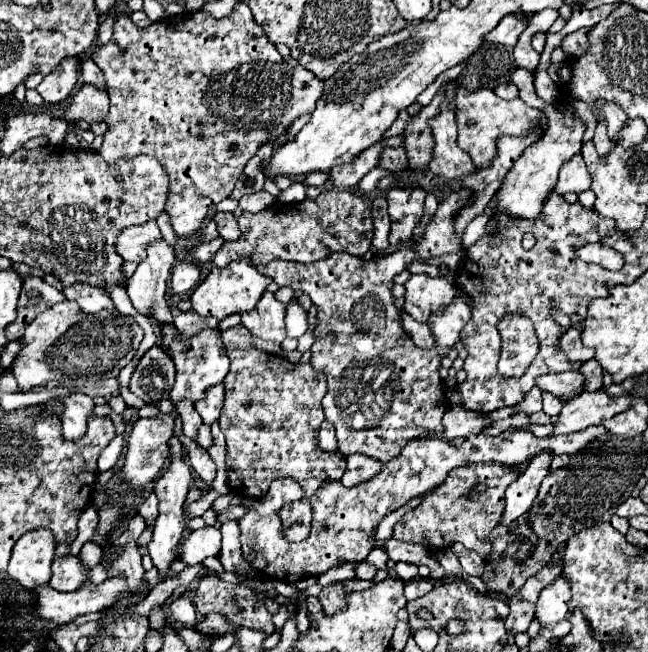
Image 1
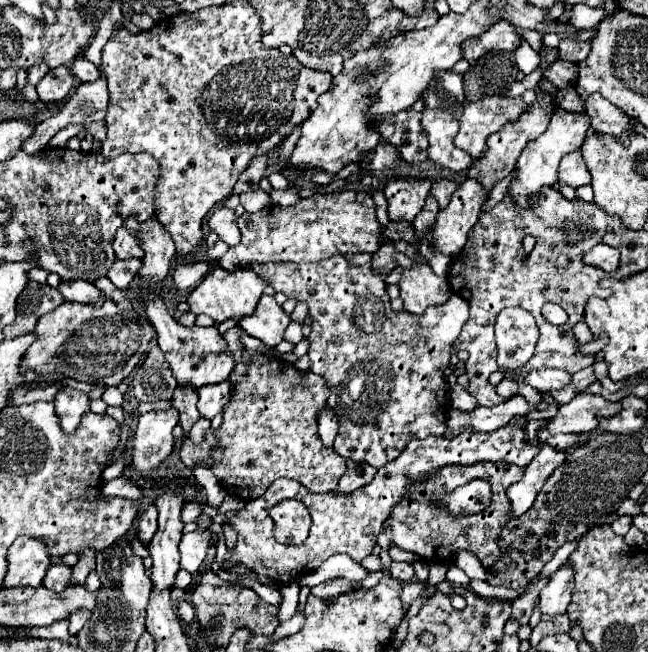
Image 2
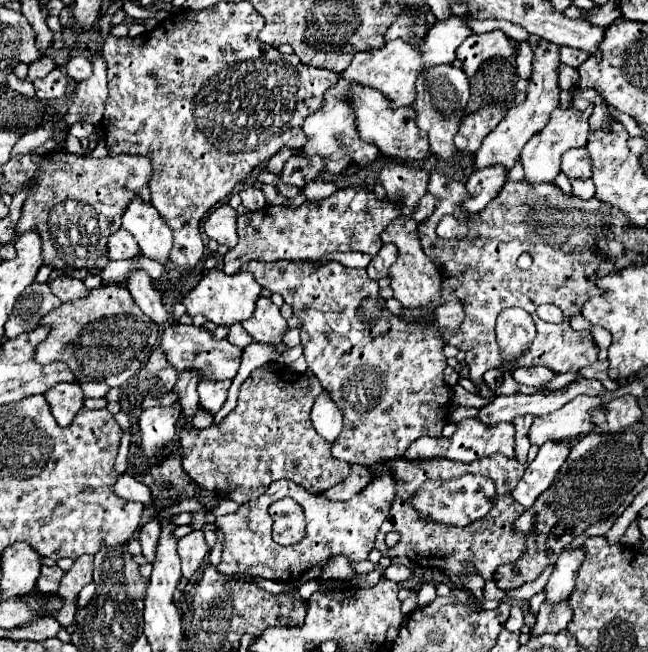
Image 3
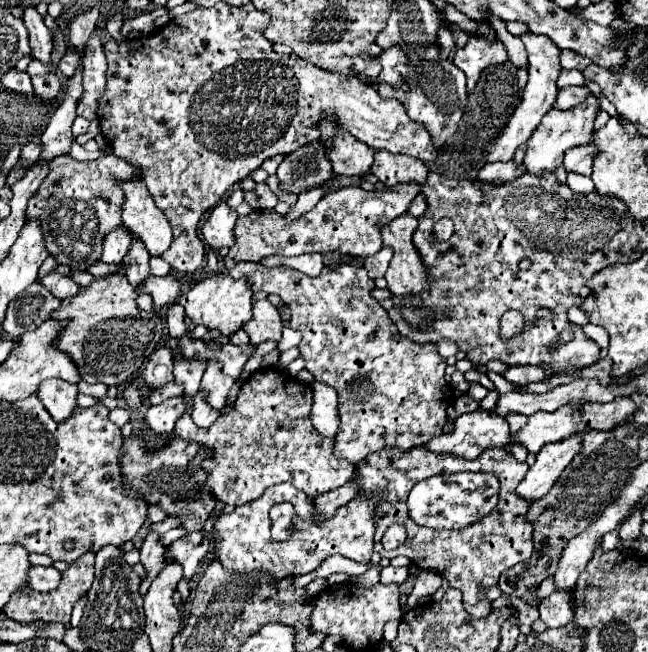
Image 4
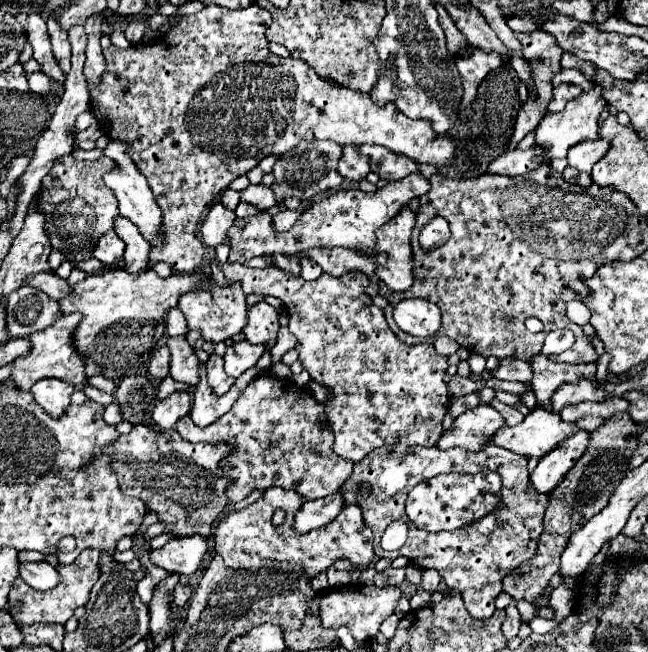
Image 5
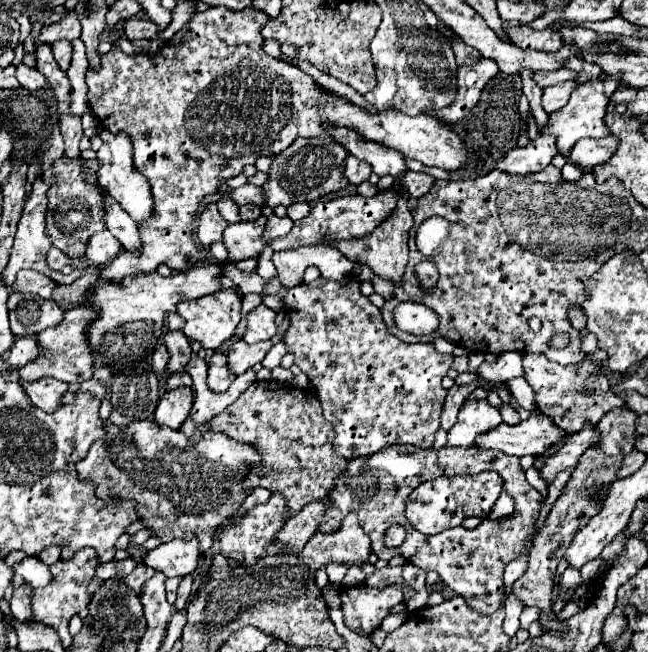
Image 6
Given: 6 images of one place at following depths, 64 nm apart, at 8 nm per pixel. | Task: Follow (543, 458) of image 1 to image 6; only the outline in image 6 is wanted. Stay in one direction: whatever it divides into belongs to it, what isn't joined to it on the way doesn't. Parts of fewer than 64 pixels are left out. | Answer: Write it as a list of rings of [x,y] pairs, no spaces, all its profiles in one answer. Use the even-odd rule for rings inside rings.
[[[584,424],[584,428],[572,436],[568,436],[560,450],[554,454],[554,456],[548,456],[544,468],[540,470],[540,476],[546,480],[546,482],[554,482],[556,474],[570,468],[570,466],[576,466],[580,456],[592,446],[596,444],[596,440],[600,438],[600,430],[594,426],[594,424]]]

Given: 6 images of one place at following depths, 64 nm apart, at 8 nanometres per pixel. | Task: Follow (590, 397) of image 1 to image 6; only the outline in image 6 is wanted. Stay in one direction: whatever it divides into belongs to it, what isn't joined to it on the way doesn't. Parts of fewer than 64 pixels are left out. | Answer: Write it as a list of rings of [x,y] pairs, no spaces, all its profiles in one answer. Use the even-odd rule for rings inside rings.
[[[534,414],[528,420],[508,426],[500,424],[492,428],[490,432],[484,432],[476,438],[474,446],[486,448],[486,450],[498,450],[510,456],[536,456],[536,454],[550,454],[554,444],[558,444],[564,438],[564,430],[558,428],[552,418],[544,414]]]

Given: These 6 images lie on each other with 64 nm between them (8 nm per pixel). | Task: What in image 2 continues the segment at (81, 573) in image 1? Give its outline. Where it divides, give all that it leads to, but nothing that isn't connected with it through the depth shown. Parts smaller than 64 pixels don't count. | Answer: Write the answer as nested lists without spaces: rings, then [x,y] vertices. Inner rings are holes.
[[[52,564],[42,580],[42,586],[52,592],[64,592],[68,588],[70,572],[72,572],[72,568],[68,568],[64,564]]]

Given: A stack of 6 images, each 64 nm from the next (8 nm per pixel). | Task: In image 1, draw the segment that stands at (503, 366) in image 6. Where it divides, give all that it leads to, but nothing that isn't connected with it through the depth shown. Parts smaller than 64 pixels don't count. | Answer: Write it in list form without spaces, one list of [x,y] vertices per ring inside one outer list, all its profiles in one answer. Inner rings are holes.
[[[568,370],[562,374],[544,374],[536,378],[536,386],[540,390],[552,392],[554,396],[576,396],[580,394],[580,386],[584,382],[584,376],[576,370]]]

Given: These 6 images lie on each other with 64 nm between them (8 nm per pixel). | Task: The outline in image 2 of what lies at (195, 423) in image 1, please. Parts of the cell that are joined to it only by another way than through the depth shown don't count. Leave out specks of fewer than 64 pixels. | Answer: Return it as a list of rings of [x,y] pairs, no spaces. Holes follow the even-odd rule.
[[[176,388],[174,390],[174,408],[180,412],[180,426],[184,432],[190,432],[194,422],[200,418],[196,410],[198,402],[198,392],[192,388]]]

